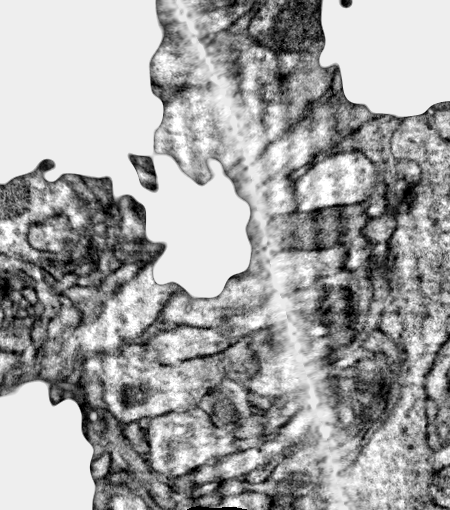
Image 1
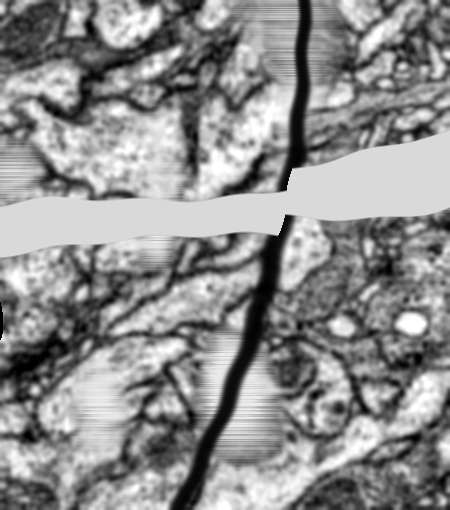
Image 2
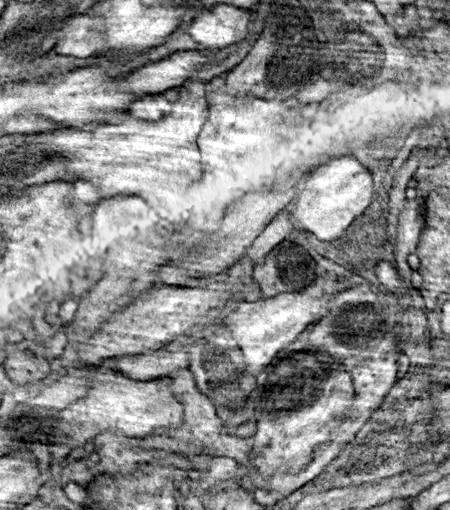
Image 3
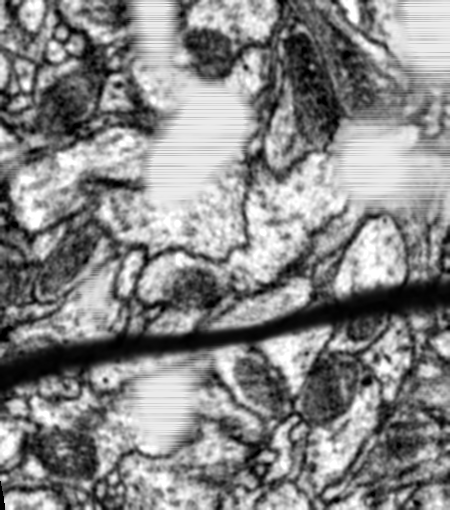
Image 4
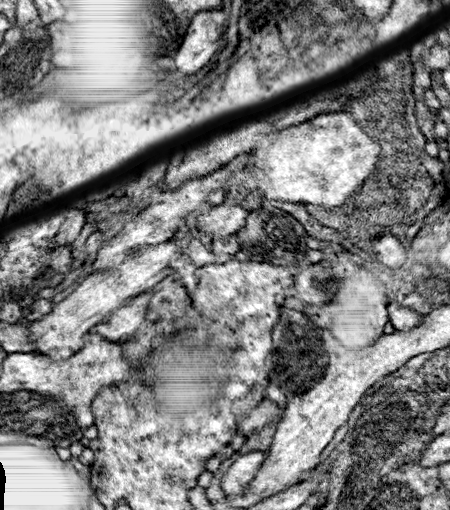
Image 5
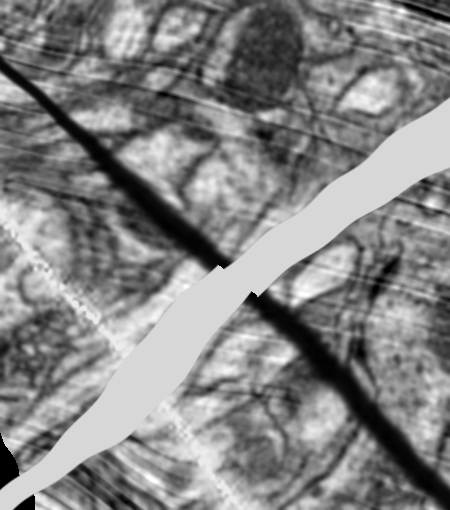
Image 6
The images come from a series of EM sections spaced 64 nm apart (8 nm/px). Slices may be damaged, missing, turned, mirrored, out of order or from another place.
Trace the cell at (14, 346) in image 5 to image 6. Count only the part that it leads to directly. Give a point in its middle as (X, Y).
(27, 401)

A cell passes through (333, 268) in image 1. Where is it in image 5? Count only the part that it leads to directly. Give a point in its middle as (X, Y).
(147, 445)

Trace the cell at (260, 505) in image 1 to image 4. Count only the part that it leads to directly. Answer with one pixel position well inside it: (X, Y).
(283, 505)

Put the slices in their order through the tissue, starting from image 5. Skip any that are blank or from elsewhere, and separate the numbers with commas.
5, 2, 4, 3, 6, 1

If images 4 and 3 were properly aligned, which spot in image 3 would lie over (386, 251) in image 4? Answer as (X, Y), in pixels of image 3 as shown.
(348, 184)

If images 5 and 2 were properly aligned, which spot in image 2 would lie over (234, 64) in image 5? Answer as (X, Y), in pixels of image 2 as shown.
(246, 31)

